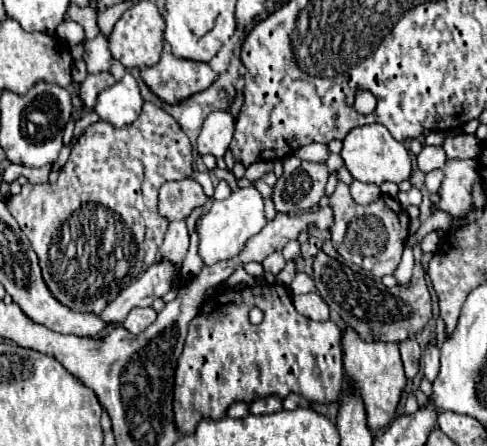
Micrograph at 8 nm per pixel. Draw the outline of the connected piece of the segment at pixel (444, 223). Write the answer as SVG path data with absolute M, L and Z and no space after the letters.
M436 211L436 213L432 213L432 215L428 217L428 221L422 223L422 227L420 227L417 232L408 236L407 241L413 248L418 244L418 241L420 241L424 235L428 235L430 231L436 231L436 229L448 231L454 221L462 221L462 219L464 219L464 217L452 217L452 215L448 215L446 211Z

